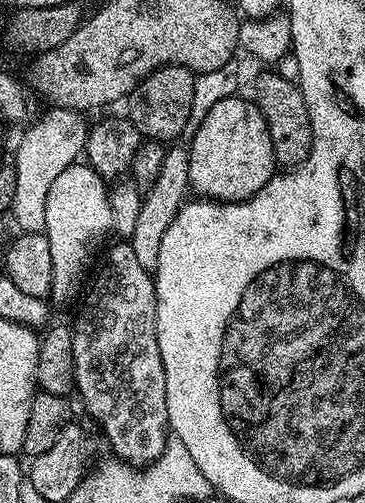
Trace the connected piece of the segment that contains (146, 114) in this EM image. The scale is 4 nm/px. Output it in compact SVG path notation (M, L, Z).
M163 65L162 68L146 75L146 79L138 83L138 87L134 87L134 91L126 98L126 116L134 123L141 138L172 143L181 136L187 125L190 107L193 106L196 76L191 69L181 65Z

